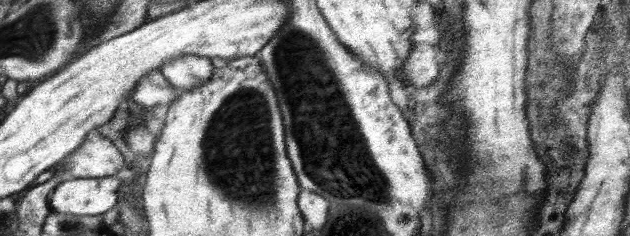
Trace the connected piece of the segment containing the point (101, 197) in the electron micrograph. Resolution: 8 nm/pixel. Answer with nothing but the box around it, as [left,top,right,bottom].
[49,176,123,216]

